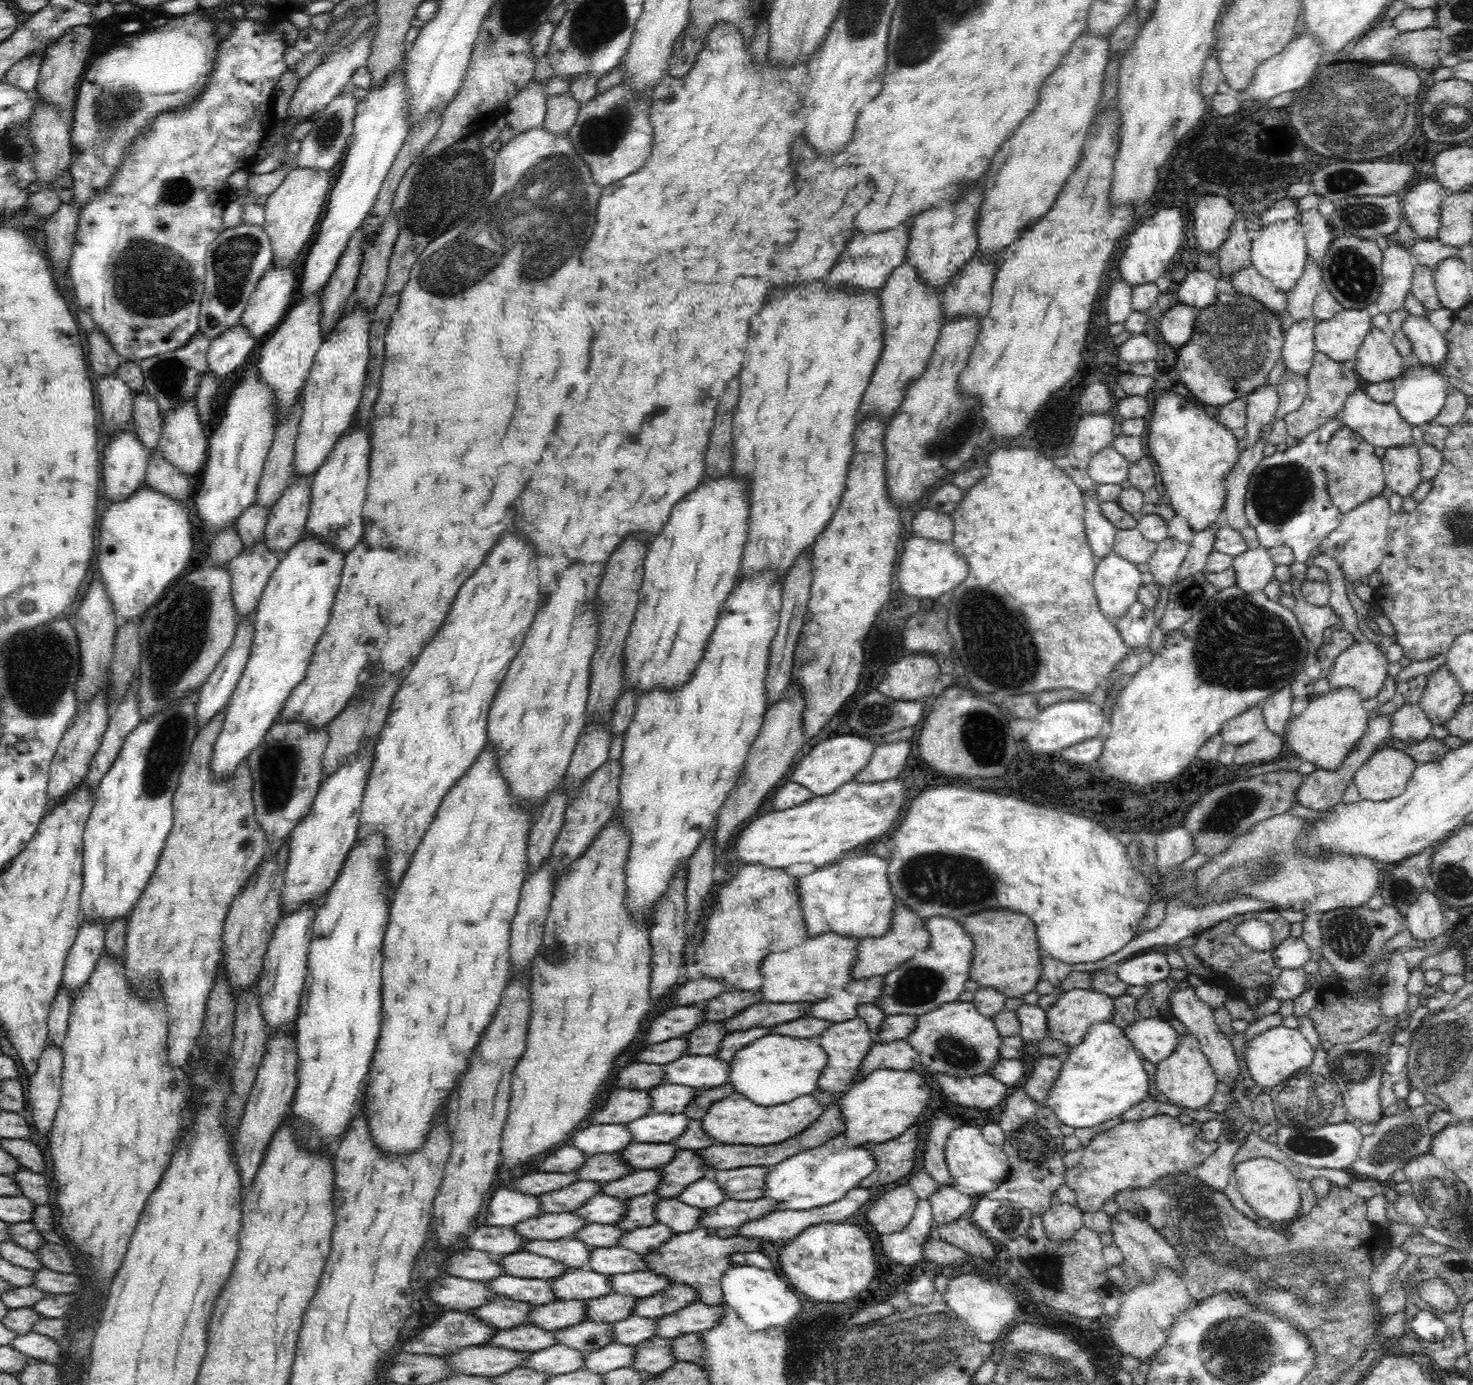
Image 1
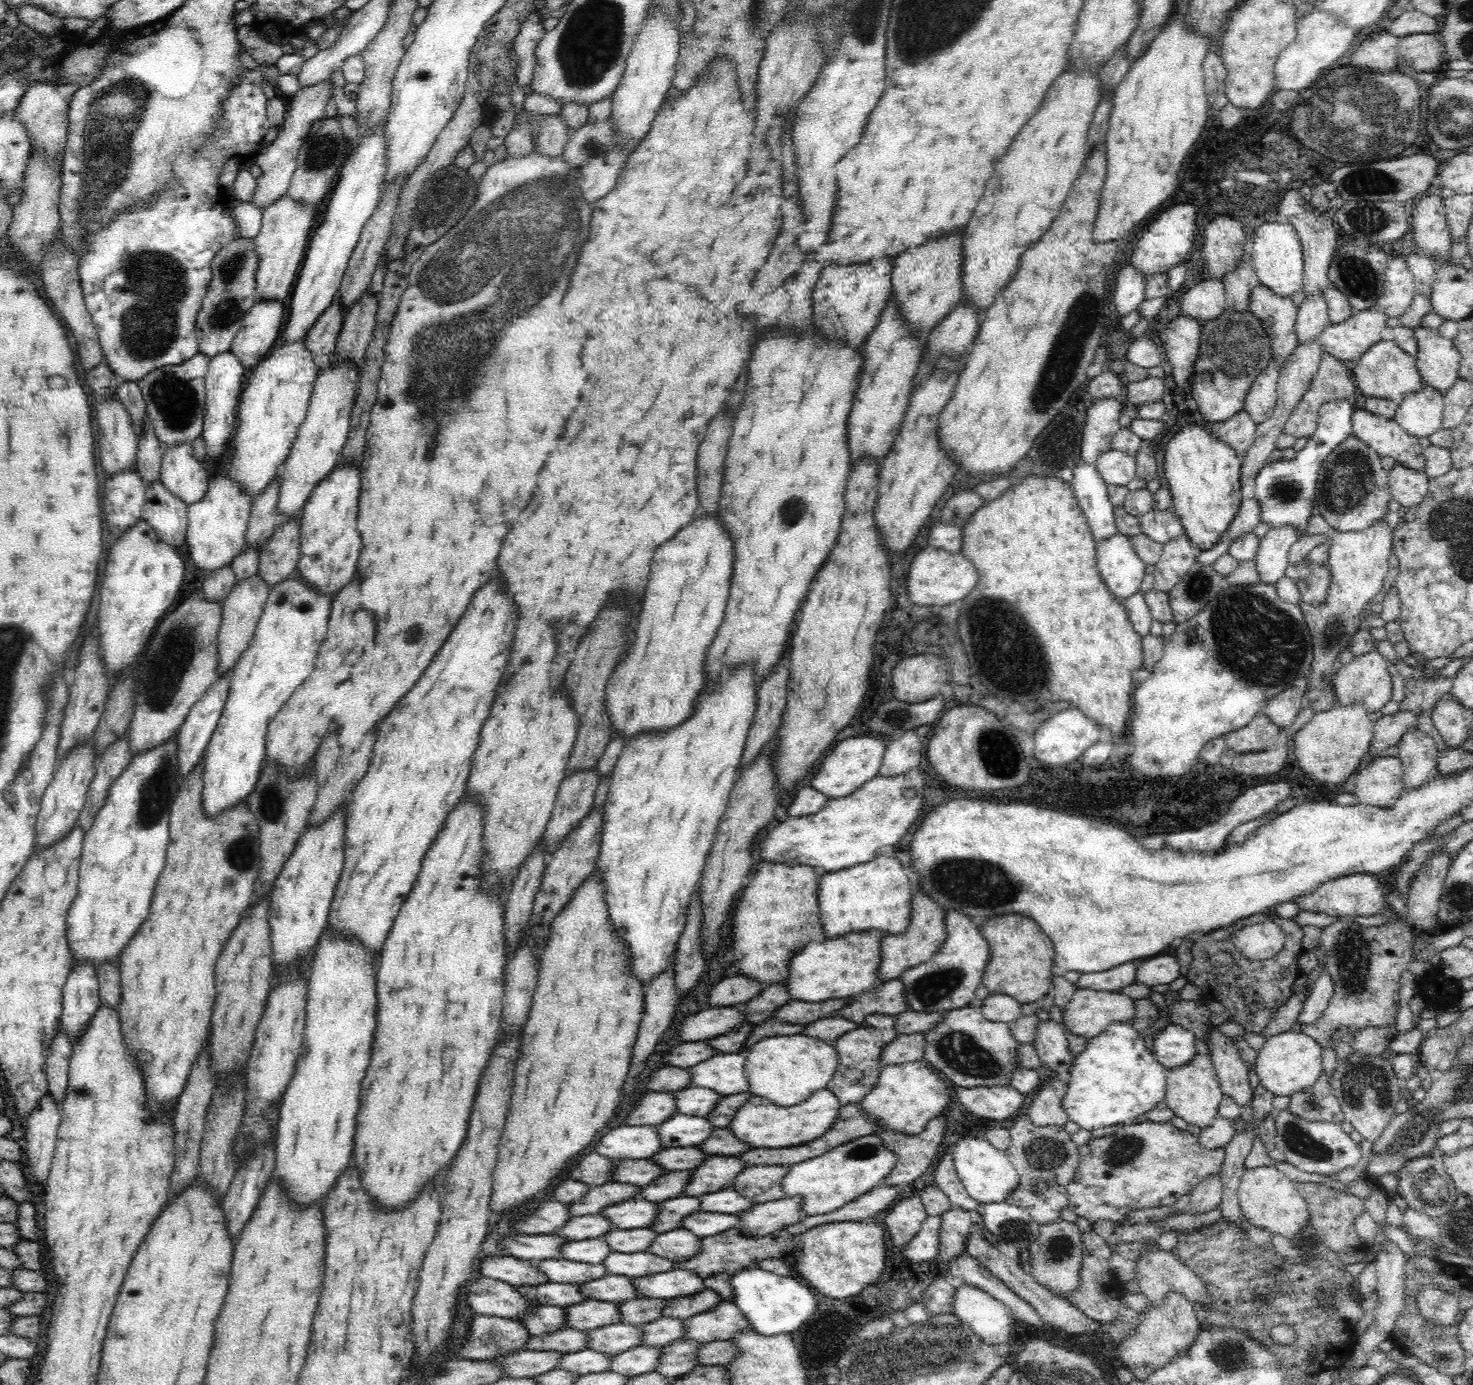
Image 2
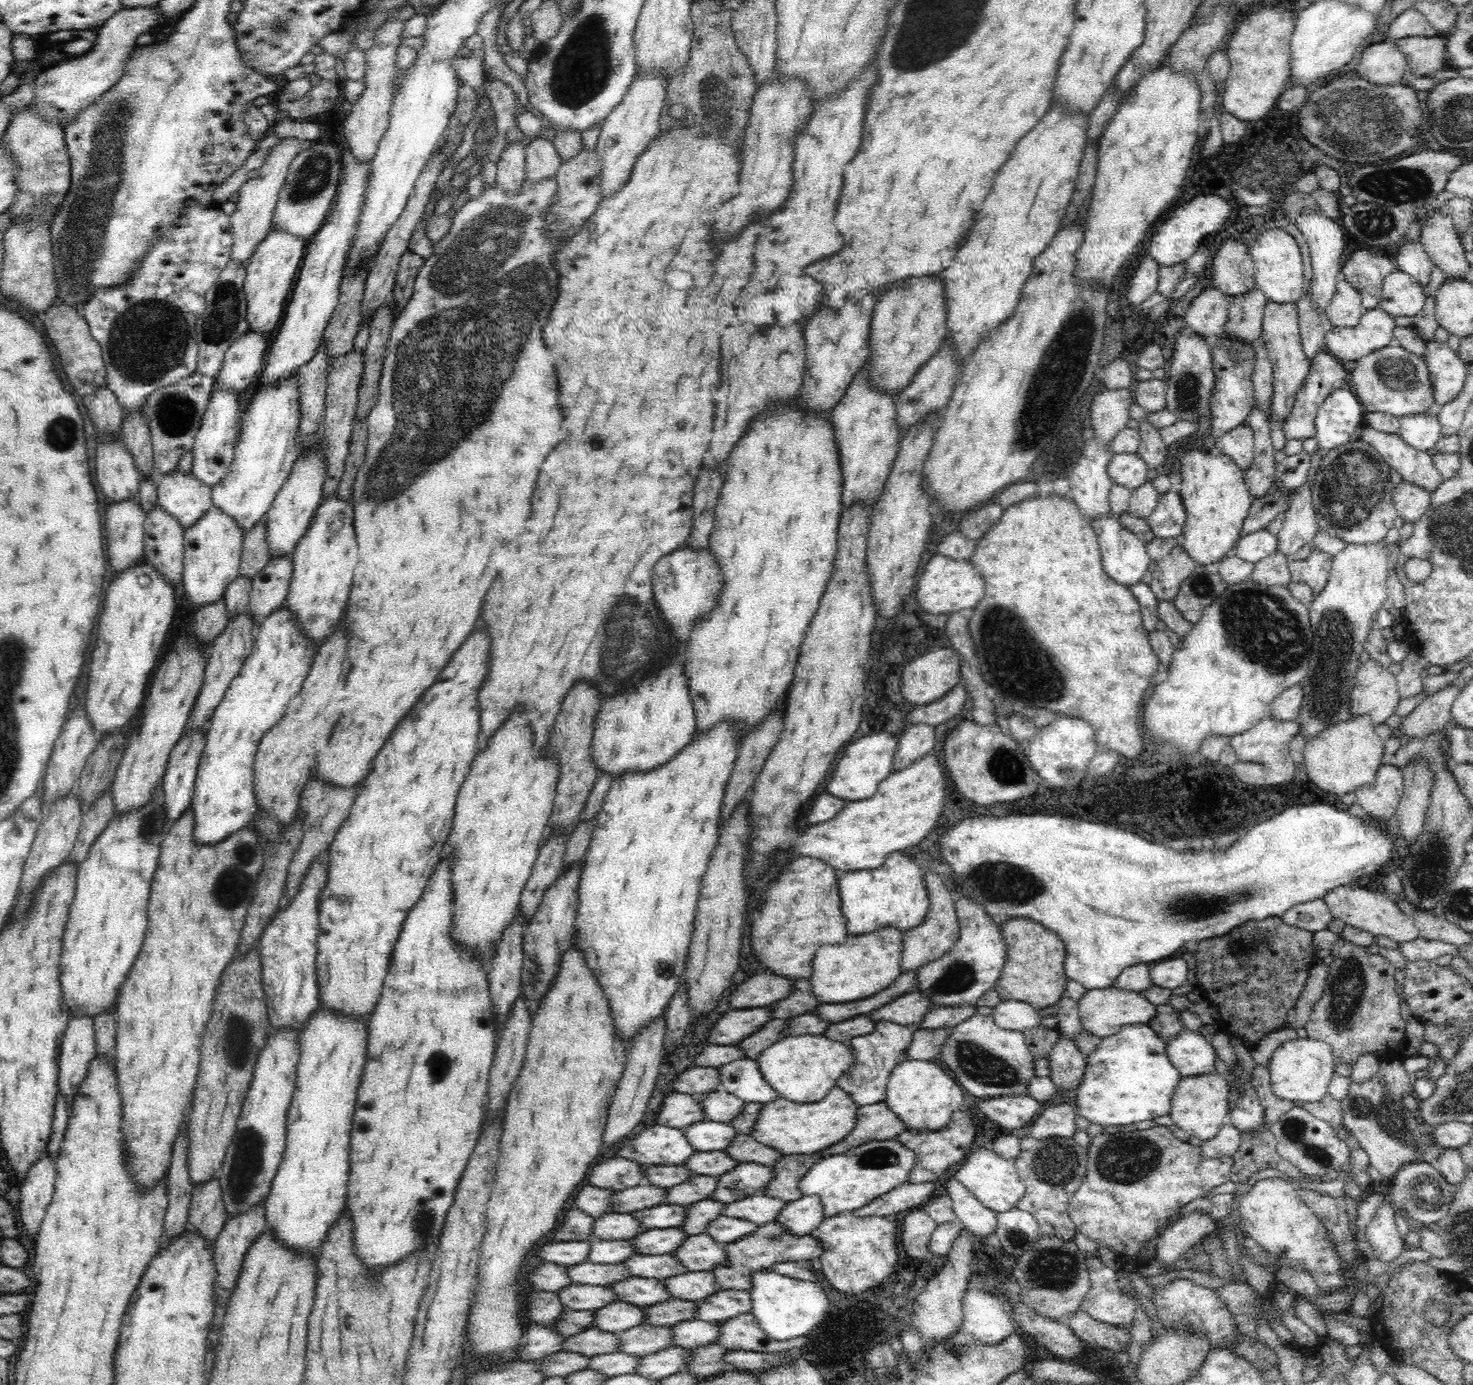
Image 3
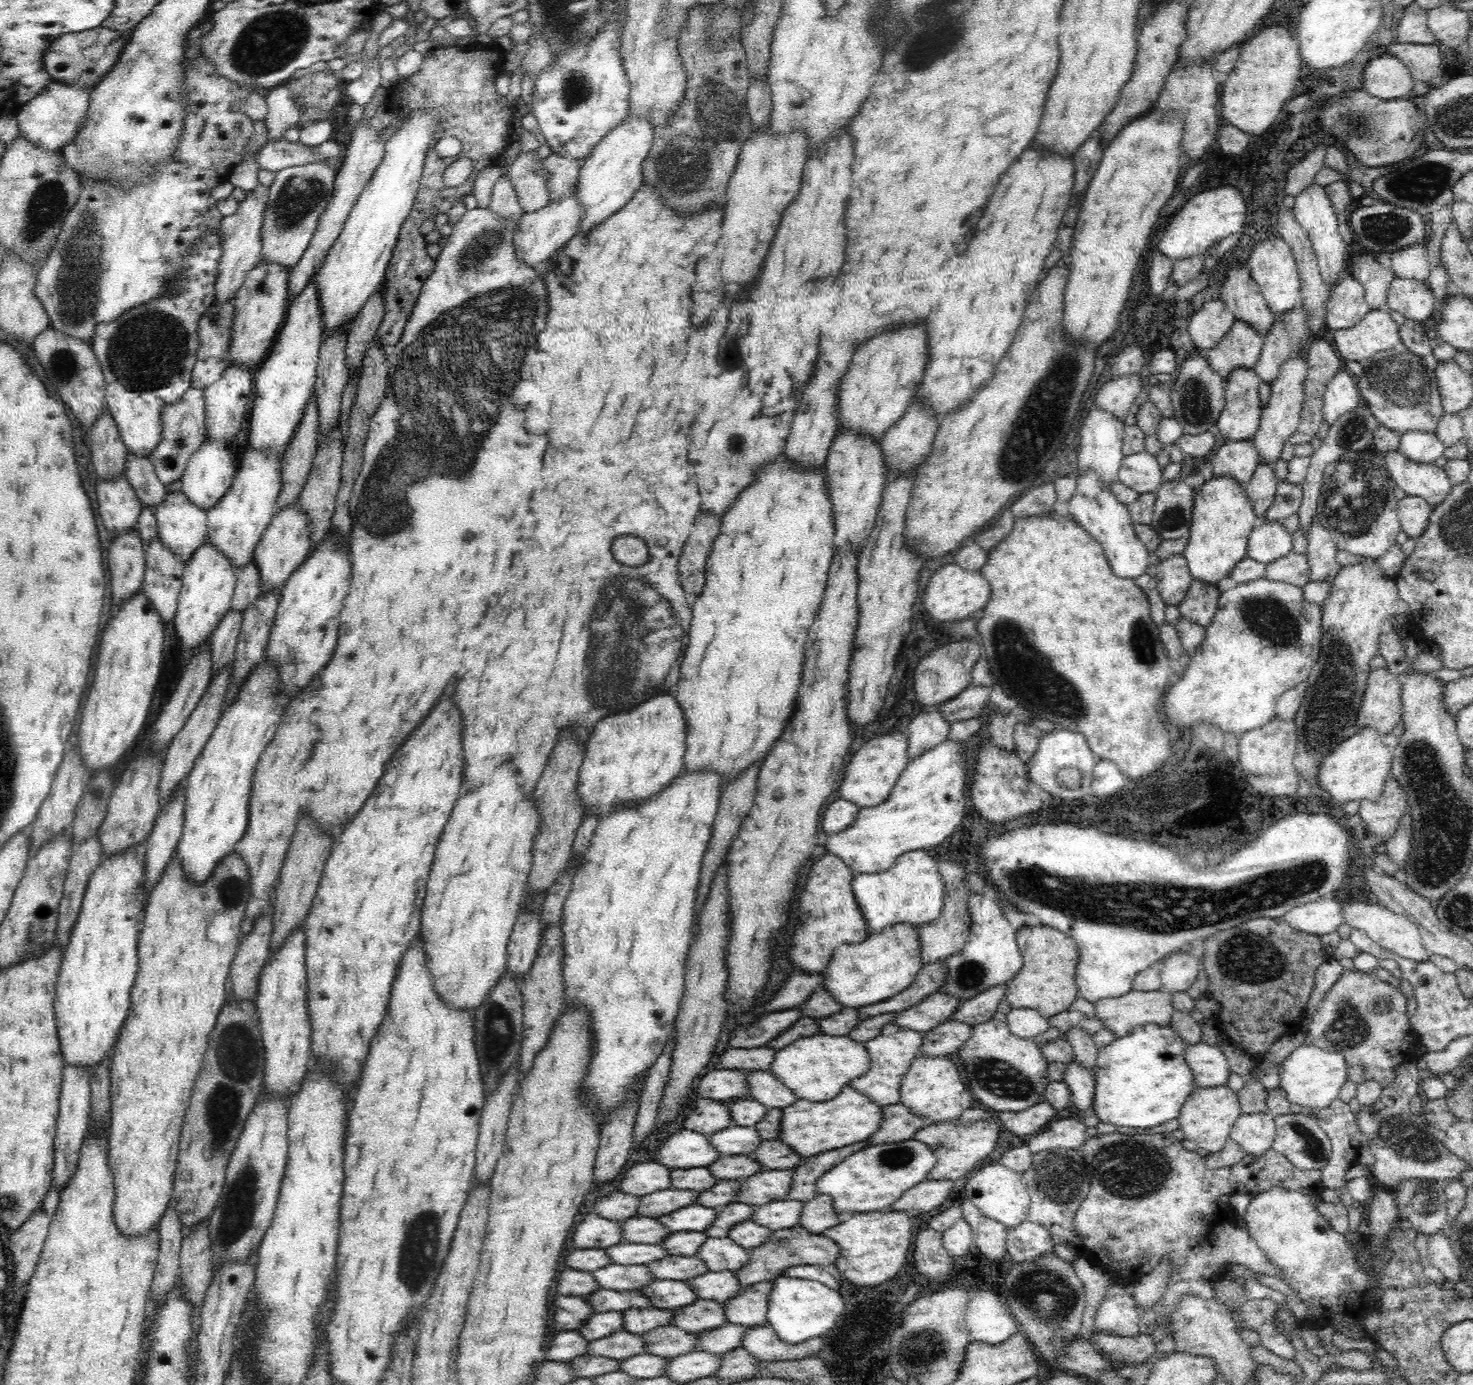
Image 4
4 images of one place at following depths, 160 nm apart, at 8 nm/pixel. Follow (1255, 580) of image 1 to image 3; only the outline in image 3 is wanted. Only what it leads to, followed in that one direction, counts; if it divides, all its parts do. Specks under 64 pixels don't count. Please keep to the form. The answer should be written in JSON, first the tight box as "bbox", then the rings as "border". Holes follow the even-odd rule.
{"bbox":[1277,482,1319,559],"border":[[[1307,482],[1296,488],[1289,509],[1282,514],[1283,526],[1277,535],[1277,552],[1292,559],[1296,552],[1314,538],[1319,524]]]}

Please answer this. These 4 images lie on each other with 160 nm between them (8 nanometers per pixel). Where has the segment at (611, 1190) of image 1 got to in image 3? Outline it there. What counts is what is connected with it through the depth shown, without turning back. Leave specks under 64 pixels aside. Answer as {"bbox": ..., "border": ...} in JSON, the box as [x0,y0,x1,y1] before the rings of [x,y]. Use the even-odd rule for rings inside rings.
{"bbox":[665,1175,716,1207],"border":[[[692,1175],[686,1182],[667,1188],[665,1202],[687,1207],[696,1201],[710,1199],[716,1188],[716,1181],[713,1176]]]}

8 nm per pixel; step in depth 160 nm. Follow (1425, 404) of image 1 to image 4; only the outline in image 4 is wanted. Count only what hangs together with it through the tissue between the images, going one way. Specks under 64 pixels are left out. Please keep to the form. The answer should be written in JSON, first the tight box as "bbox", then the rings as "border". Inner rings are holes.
{"bbox":[1399,431,1445,463],"border":[[[1408,431],[1401,436],[1399,449],[1402,455],[1420,463],[1433,463],[1442,456],[1445,446],[1436,431]]]}

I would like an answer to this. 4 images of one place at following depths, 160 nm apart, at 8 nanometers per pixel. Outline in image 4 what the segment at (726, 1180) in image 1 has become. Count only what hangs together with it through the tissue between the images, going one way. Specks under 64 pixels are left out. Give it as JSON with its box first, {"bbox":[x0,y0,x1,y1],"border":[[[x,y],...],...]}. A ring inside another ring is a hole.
{"bbox":[788,1141,868,1202],"border":[[[863,1141],[843,1146],[839,1149],[824,1151],[823,1153],[802,1157],[799,1165],[793,1166],[793,1175],[791,1178],[791,1189],[788,1190],[788,1199],[808,1202],[814,1198],[818,1192],[815,1187],[817,1178],[836,1166],[842,1159],[854,1154],[856,1151],[865,1149],[868,1145]]]}

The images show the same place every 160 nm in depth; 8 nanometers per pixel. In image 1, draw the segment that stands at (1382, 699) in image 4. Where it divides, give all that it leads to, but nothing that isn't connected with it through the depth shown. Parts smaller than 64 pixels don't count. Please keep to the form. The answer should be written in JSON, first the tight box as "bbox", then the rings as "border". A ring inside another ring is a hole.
{"bbox":[1327,639,1388,700],"border":[[[1368,639],[1354,641],[1337,654],[1327,679],[1332,689],[1354,687],[1362,700],[1374,698],[1388,676],[1388,661]]]}

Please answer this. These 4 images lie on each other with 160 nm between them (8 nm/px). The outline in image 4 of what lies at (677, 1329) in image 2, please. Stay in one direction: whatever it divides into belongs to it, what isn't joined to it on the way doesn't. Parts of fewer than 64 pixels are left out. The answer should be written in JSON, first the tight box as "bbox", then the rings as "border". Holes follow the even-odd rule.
{"bbox":[697,1323,748,1356],"border":[[[728,1323],[718,1326],[714,1330],[697,1335],[697,1348],[700,1351],[724,1356],[729,1350],[741,1346],[741,1336],[744,1336],[744,1332],[748,1332],[748,1328],[738,1324]]]}

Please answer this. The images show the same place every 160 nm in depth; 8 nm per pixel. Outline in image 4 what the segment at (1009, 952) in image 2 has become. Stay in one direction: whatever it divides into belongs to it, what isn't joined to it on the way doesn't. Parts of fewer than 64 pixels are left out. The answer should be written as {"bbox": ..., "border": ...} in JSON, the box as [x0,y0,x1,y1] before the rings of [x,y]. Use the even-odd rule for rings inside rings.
{"bbox":[1005,926,1080,1017],"border":[[[1025,926],[1016,931],[1015,934],[1018,948],[1020,949],[1024,966],[1022,970],[1007,982],[1005,988],[1005,999],[1011,1008],[1032,1008],[1037,1010],[1043,1017],[1050,1017],[1068,1010],[1069,1004],[1076,998],[1078,985],[1076,980],[1076,966],[1080,956],[1079,948],[1071,936],[1053,929],[1049,926]]]}

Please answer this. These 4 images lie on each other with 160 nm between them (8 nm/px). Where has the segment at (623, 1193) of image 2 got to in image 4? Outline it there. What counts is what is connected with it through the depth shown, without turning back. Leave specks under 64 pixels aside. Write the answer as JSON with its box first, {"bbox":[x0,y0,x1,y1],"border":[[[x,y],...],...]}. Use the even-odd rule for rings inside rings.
{"bbox":[637,1189,698,1219],"border":[[[666,1189],[639,1196],[637,1214],[657,1219],[683,1206],[697,1203],[698,1192],[692,1190]]]}

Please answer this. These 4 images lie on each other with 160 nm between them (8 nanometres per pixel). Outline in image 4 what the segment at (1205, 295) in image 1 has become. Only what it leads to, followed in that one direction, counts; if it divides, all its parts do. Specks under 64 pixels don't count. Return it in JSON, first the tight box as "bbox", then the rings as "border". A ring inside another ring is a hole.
{"bbox":[1188,299,1236,351],"border":[[[1212,299],[1189,318],[1188,333],[1199,351],[1212,350],[1236,319],[1222,299]]]}

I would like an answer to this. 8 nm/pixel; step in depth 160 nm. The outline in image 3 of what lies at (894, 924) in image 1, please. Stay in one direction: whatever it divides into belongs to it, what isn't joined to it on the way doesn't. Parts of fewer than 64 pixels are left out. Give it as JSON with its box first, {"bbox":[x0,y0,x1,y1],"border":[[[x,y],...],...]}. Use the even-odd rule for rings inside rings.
{"bbox":[900,870,960,971],"border":[[[925,870],[923,874],[928,899],[930,899],[930,907],[925,914],[924,922],[910,930],[901,932],[900,969],[902,971],[916,971],[924,964],[940,958],[956,944],[959,937],[960,925],[956,916],[955,903],[952,900],[952,888],[950,888],[947,878],[942,880],[940,876],[943,875],[930,870]]]}

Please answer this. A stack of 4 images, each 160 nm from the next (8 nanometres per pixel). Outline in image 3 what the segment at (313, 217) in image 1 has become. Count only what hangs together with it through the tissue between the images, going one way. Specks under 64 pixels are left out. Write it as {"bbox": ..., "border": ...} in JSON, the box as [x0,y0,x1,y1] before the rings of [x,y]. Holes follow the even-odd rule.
{"bbox":[244,229,307,336],"border":[[[271,229],[255,246],[255,251],[246,264],[246,278],[244,278],[247,302],[246,319],[248,319],[250,331],[260,331],[261,334],[269,336],[272,330],[280,324],[284,316],[286,300],[294,286],[296,272],[305,255],[307,243],[302,237],[296,237],[288,231]]]}

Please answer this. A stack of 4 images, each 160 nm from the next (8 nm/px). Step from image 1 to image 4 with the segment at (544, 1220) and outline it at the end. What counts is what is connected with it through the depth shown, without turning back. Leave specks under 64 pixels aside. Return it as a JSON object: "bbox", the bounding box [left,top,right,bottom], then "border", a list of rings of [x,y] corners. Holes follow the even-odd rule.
{"bbox":[618,1215,670,1244],"border":[[[636,1215],[618,1223],[623,1240],[634,1244],[661,1244],[670,1234],[658,1219],[649,1216]]]}

